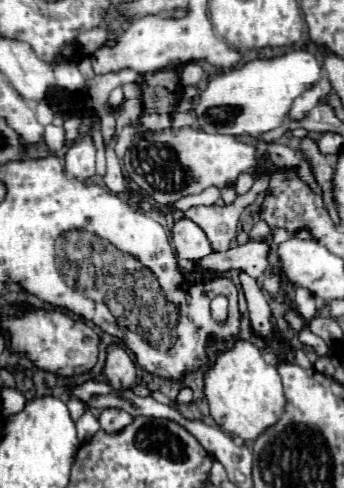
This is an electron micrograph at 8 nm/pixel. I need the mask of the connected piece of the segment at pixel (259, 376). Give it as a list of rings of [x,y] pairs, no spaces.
[[[238,338],[230,350],[216,354],[216,362],[204,374],[204,396],[216,424],[224,432],[244,440],[256,440],[256,436],[284,412],[284,392],[276,368],[262,358],[250,340],[242,338]]]

